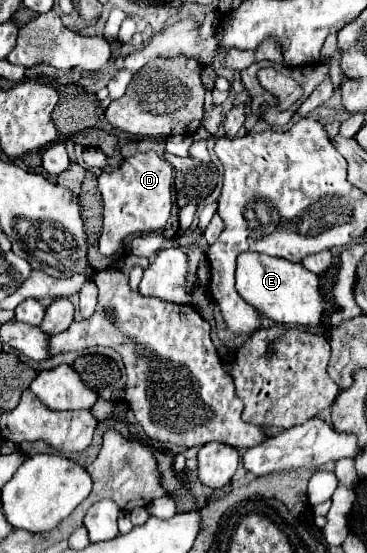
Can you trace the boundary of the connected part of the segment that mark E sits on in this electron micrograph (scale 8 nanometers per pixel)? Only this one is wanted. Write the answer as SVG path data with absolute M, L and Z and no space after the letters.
M240 254L236 264L236 290L240 296L258 308L264 316L280 324L300 324L322 328L324 296L320 292L318 276L308 272L302 264L288 262L284 258L272 258L266 254Z

